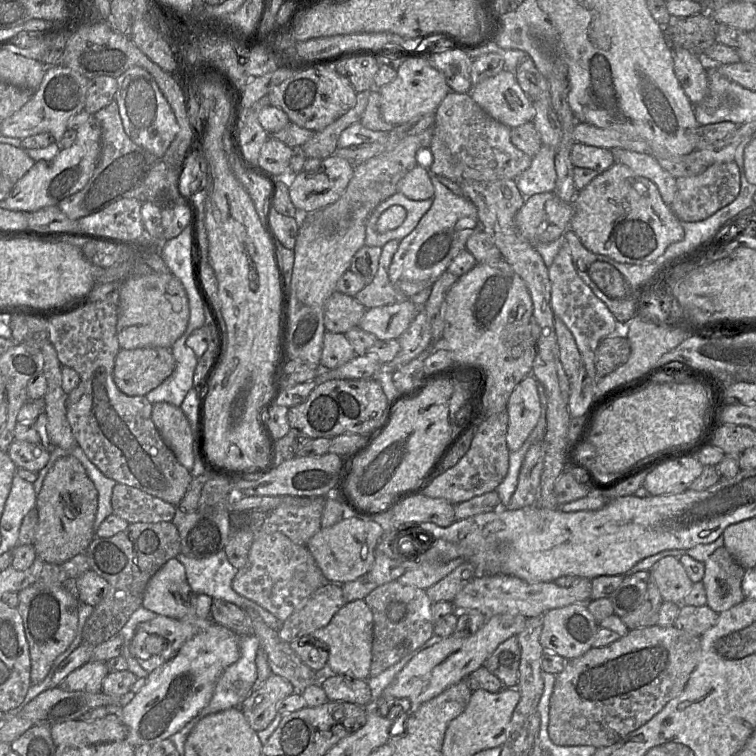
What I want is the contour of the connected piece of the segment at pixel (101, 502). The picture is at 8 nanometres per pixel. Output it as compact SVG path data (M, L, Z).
M76 446L72 449L66 449L71 451L71 455L75 456L81 464L84 466L88 477L94 483L98 491L98 510L94 521L94 534L99 529L102 522L113 513L111 499L113 488L117 482L107 476L105 476L97 466L95 466L84 453L80 446Z

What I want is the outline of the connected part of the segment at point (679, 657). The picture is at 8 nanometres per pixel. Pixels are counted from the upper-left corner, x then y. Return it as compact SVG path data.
M654 625L630 630L626 636L622 636L619 640L607 646L591 648L584 655L567 660L564 669L556 675L554 690L550 698L548 734L551 741L560 746L584 745L594 746L597 749L608 747L619 742L626 735L643 726L653 716L659 713L669 701L681 694L691 673L697 666L700 655L701 635L691 634L674 626L663 627Z

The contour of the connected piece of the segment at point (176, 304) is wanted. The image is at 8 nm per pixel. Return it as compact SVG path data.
M138 266L127 281L120 285L117 337L121 349L136 349L143 347L165 347L172 345L183 335L189 320L188 299L181 281L171 272L138 274Z

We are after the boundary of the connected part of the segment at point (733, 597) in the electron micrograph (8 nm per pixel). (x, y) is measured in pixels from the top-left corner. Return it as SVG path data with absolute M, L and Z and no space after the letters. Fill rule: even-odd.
M725 547L714 551L704 564L705 574L701 582L706 590L707 606L721 613L745 600L742 581L746 569Z

